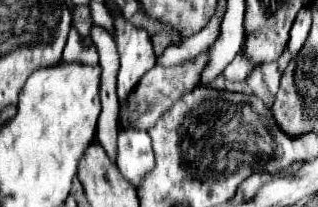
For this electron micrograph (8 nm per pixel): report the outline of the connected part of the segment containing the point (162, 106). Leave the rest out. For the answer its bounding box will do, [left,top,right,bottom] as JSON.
[118,51,208,129]

